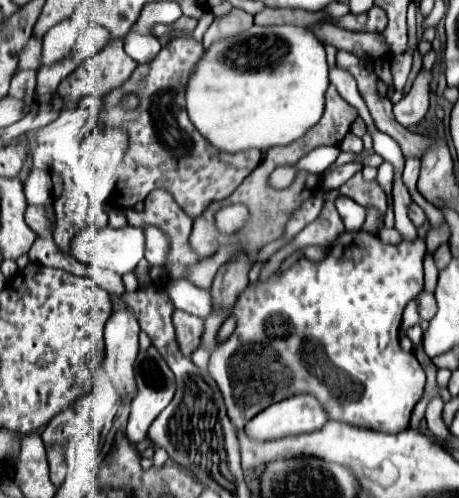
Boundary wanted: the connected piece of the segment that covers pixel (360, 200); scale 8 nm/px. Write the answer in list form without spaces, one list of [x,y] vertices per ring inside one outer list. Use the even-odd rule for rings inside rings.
[[[357,172],[353,178],[349,178],[349,182],[345,182],[339,188],[339,192],[353,198],[357,204],[361,204],[365,208],[375,208],[381,216],[385,216],[385,212],[387,212],[385,192],[381,190],[381,186],[377,182],[365,182],[361,172]]]

